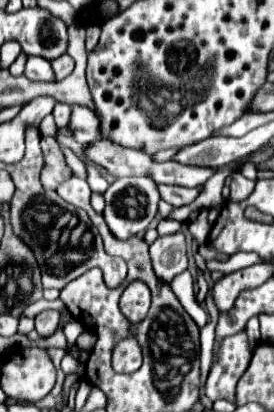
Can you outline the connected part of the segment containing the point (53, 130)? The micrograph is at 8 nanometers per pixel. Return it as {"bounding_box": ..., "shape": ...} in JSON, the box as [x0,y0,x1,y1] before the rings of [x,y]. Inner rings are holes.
{"bounding_box":[39,114,58,138],"shape":[[[52,114],[44,117],[39,125],[39,131],[42,136],[51,136],[56,138],[57,130],[58,128]]]}

